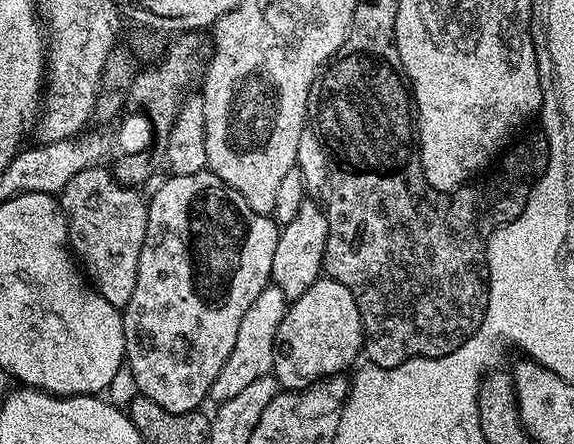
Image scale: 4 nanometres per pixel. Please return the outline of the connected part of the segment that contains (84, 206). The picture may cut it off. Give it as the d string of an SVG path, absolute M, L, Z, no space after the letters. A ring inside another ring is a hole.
M96 166L67 180L59 201L69 223L69 244L82 271L107 304L123 308L131 300L131 292L135 292L139 256L147 236L146 195L118 182L108 169Z

